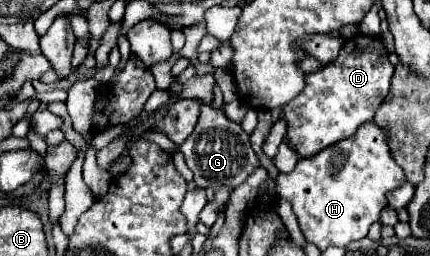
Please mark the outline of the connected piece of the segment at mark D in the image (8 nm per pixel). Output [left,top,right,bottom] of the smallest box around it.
[284,36,394,158]

